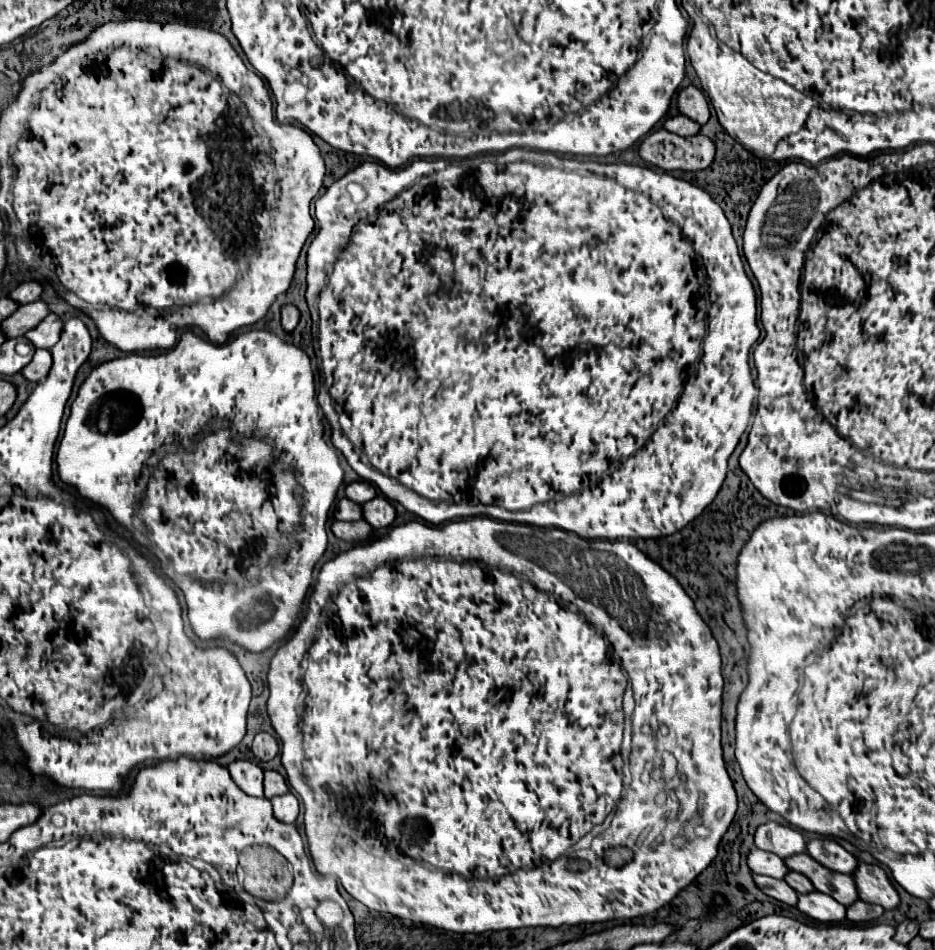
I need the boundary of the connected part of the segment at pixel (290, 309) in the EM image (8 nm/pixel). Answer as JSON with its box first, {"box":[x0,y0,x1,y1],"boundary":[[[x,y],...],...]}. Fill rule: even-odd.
{"box":[281,306,299,332],"boundary":[[[283,306],[283,310],[281,310],[281,328],[285,332],[293,332],[297,322],[299,322],[299,310],[295,306]]]}

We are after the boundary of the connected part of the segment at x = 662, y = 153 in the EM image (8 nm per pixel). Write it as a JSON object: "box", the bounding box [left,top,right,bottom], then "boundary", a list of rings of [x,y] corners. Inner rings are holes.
{"box":[639,128,715,170],"boundary":[[[661,128],[641,142],[639,156],[661,170],[703,170],[715,156],[715,144],[707,136],[683,138]]]}

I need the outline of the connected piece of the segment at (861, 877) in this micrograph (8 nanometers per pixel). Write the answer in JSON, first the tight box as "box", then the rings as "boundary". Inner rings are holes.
{"box":[853,864,899,910],"boundary":[[[859,864],[853,872],[853,878],[855,878],[859,900],[869,904],[879,904],[885,910],[891,910],[899,904],[899,894],[895,892],[893,884],[889,882],[881,866]]]}

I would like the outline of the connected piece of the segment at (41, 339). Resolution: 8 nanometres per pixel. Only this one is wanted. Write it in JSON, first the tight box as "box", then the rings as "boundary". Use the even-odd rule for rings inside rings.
{"box":[25,314,63,350],"boundary":[[[51,314],[45,316],[33,330],[29,330],[25,334],[25,338],[35,346],[35,348],[45,348],[49,350],[57,340],[59,340],[59,332],[61,332],[63,322],[59,320],[59,316]]]}

